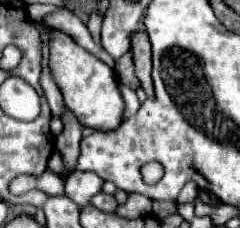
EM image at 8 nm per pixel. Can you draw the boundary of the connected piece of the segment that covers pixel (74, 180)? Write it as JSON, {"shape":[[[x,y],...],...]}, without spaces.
{"shape":[[[76,170],[70,174],[64,186],[64,194],[78,206],[84,208],[90,204],[90,198],[100,192],[102,178],[98,178],[94,172],[82,172]]]}

